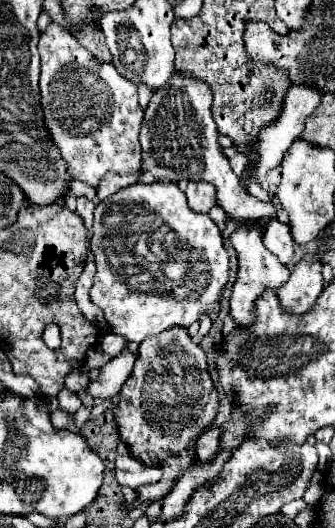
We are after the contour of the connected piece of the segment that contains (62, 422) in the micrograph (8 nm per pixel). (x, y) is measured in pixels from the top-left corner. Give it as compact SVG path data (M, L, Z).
M53 411L49 415L51 415L51 425L55 429L69 429L73 425L73 415L67 415L63 411Z

